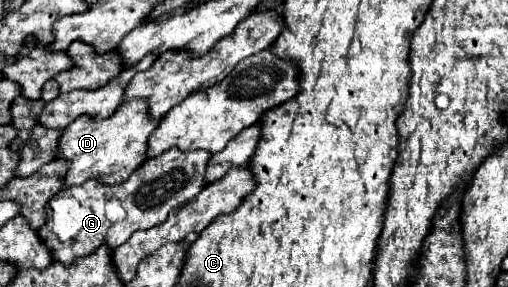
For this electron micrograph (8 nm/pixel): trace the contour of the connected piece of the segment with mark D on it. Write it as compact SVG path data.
M131 100L129 104L121 104L113 112L113 116L105 120L89 120L89 116L81 116L71 122L67 128L63 128L59 148L55 152L55 158L69 162L65 174L65 188L79 186L89 178L109 186L125 182L137 170L137 166L145 162L147 140L159 122L161 120L149 116L145 100Z

